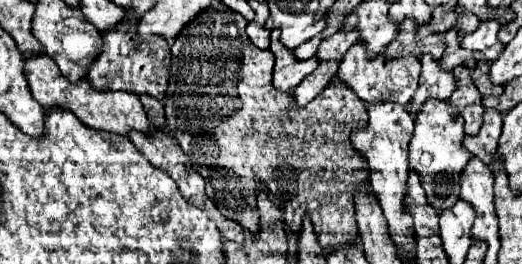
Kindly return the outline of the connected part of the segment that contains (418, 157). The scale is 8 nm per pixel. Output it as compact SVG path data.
M428 99L416 115L416 129L410 141L410 169L418 171L426 197L436 211L444 211L458 201L458 175L472 157L462 145L464 135L462 115L450 101Z

